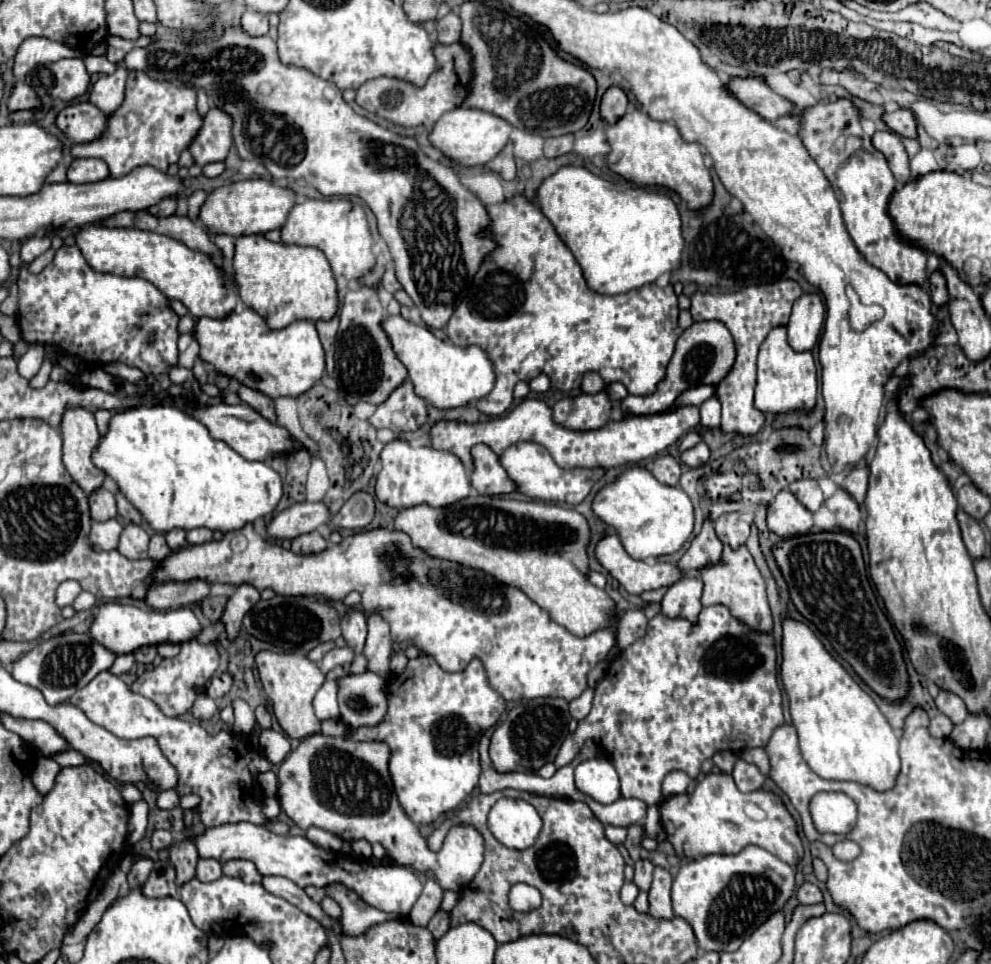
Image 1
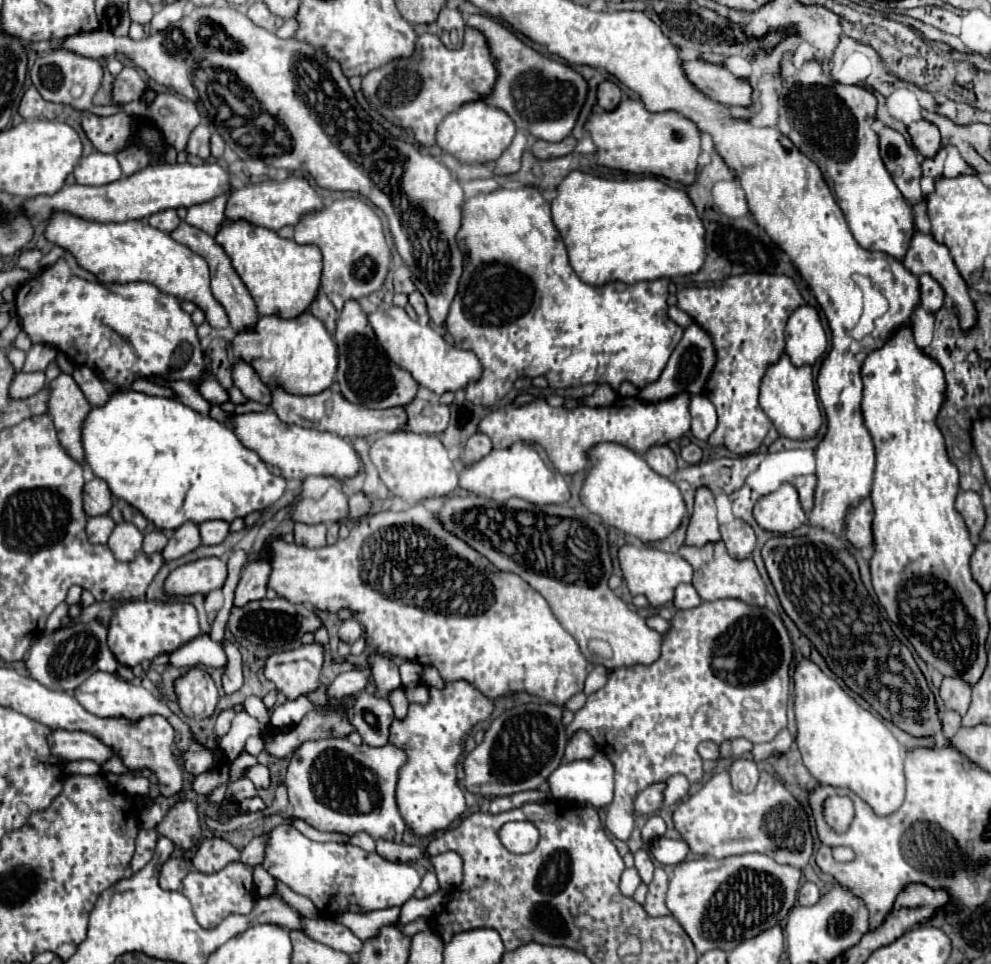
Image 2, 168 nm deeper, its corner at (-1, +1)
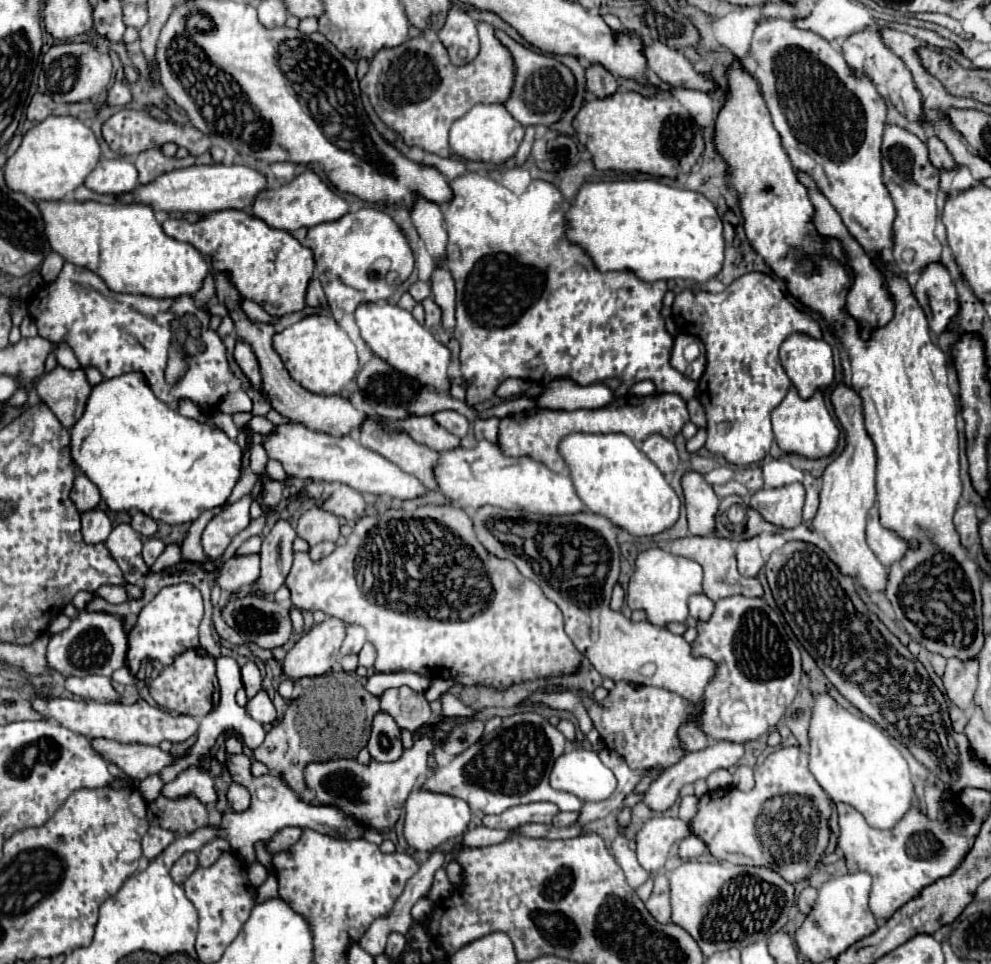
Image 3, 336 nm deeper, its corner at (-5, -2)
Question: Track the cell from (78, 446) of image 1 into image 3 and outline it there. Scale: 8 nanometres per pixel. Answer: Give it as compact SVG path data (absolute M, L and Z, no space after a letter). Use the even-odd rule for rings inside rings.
M56 366L38 380L36 390L62 426L72 428L74 422L84 414L92 386L88 384L84 368L68 370L64 366Z

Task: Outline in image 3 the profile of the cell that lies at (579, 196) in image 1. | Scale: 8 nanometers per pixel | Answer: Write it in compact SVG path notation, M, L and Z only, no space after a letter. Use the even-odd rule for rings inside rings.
M624 180L624 182L596 182L584 184L568 208L570 222L568 238L578 242L596 262L600 272L632 270L646 282L684 278L706 282L722 270L724 262L724 236L722 220L714 204L698 192L666 186L658 180Z

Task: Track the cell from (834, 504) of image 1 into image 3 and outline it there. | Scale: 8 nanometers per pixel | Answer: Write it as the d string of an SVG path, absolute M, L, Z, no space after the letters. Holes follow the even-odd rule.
M874 506L868 514L868 528L866 528L866 538L868 538L868 546L870 550L876 554L876 558L888 568L892 566L894 562L898 562L906 552L908 548L918 548L916 544L900 538L896 532L892 530L886 530L882 524L880 524L880 518L878 518L878 508Z

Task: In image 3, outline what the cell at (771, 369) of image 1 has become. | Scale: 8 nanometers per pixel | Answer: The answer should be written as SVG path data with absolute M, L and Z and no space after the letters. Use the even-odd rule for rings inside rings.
M794 388L786 394L782 404L772 412L772 428L776 442L784 454L798 454L810 460L816 458L826 458L838 448L838 438L840 438L840 428L832 420L822 394L814 394L810 400L802 400Z

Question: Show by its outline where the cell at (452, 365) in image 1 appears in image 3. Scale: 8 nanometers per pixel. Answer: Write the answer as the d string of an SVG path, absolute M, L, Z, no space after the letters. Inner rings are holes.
M362 302L356 312L356 326L360 330L362 340L366 346L384 362L388 362L398 372L422 382L430 384L438 390L450 388L448 378L448 364L450 364L450 350L444 344L438 344L428 328L418 324L408 310L392 306L388 302Z

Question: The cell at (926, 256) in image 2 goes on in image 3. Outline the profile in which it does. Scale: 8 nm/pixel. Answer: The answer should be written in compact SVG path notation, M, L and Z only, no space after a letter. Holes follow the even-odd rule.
M888 126L884 130L884 140L882 140L882 180L884 186L888 188L894 206L896 206L896 220L894 220L894 264L902 274L912 274L912 272L922 272L922 268L930 262L940 262L940 252L942 246L934 236L934 226L936 226L936 192L940 186L940 172L932 166L928 158L928 148L926 144L906 132L900 126ZM904 250L914 250L914 258L910 264L902 260Z

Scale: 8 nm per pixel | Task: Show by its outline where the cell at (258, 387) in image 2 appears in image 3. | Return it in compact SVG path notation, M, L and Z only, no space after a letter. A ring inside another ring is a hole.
M238 340L236 350L234 350L234 358L236 358L238 366L242 368L242 372L250 378L252 386L260 388L260 384L262 384L260 382L260 368L258 368L258 360L256 360L256 354L250 348L250 344L244 340Z

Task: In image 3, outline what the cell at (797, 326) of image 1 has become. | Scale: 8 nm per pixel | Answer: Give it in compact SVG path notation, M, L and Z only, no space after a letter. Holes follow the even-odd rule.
M792 334L780 346L780 362L792 386L804 400L834 382L832 350L824 340Z

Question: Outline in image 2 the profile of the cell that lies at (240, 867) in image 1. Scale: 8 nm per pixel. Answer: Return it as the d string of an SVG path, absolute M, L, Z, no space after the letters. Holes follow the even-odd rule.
M254 837L242 851L240 851L240 863L244 863L248 869L254 869L256 865L262 863L264 859L264 847L266 847L266 837Z

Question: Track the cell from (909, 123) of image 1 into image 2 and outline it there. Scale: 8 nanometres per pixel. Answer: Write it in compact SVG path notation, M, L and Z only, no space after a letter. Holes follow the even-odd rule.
M924 119L914 121L908 125L908 133L920 155L934 157L936 151L940 149L940 131L938 131L938 127L934 127L934 123L924 121Z

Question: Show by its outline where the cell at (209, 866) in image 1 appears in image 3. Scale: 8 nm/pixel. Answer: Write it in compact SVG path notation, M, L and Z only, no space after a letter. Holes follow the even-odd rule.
M216 838L214 842L208 842L198 850L198 862L200 866L212 866L218 860L218 856L228 850L230 850L230 844L224 838Z

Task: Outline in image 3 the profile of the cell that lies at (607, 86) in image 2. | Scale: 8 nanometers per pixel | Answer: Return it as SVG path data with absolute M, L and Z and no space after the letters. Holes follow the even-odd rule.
M590 64L586 68L586 88L588 88L590 94L594 94L598 98L604 98L604 96L610 96L610 94L616 92L618 82L604 66Z

